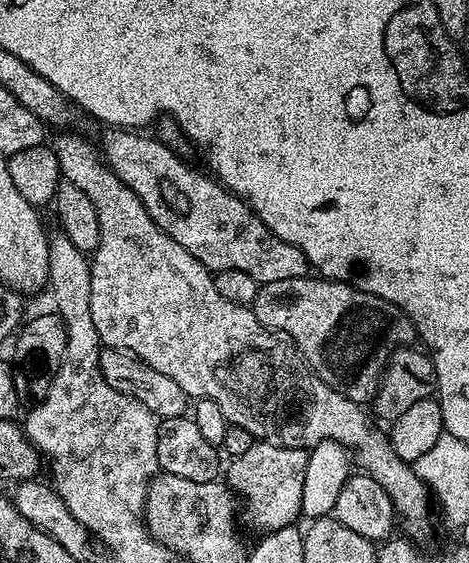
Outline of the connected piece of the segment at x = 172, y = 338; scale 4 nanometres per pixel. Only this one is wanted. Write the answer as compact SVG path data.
M73 132L58 133L61 135L58 136L57 142L55 141L57 159L61 165L61 177L64 181L75 184L75 188L80 188L91 199L91 204L95 204L95 213L99 216L99 244L91 255L89 275L91 276L91 320L95 320L95 332L99 332L102 343L111 350L128 350L141 362L146 362L148 366L155 368L155 372L163 372L163 376L171 376L171 380L175 380L175 384L179 384L179 388L183 388L183 392L190 399L209 398L215 404L219 404L219 408L223 408L223 416L229 421L229 425L238 426L247 432L251 432L254 440L270 442L276 446L286 446L296 450L312 448L323 441L337 442L340 446L351 448L351 454L356 465L358 462L361 465L358 467L364 473L370 474L387 492L387 496L391 496L393 513L399 519L400 525L401 522L405 525L406 531L404 530L404 533L409 536L423 533L429 526L429 502L431 506L429 487L426 486L423 480L419 480L419 476L414 472L410 463L404 462L399 456L395 456L388 437L382 431L380 434L369 423L370 415L368 413L365 415L361 411L364 409L358 403L347 400L347 396L335 392L335 388L328 386L317 373L310 369L305 359L298 354L297 347L284 337L278 336L274 331L268 330L256 318L250 307L231 304L231 300L223 300L223 296L219 296L219 292L215 292L213 274L210 270L203 264L199 264L199 260L195 260L195 256L191 256L191 252L187 252L187 248L183 248L183 244L175 244L175 240L171 240L171 236L167 236L157 227L155 220L151 220L151 216L147 216L147 208L143 208L139 196L135 196L135 192L131 192L131 188L127 188L127 184L123 184L123 180L119 180L119 176L115 176L115 172L111 172L109 167L106 166L100 149L94 143L92 146L87 139L76 138L75 135L69 133Z

